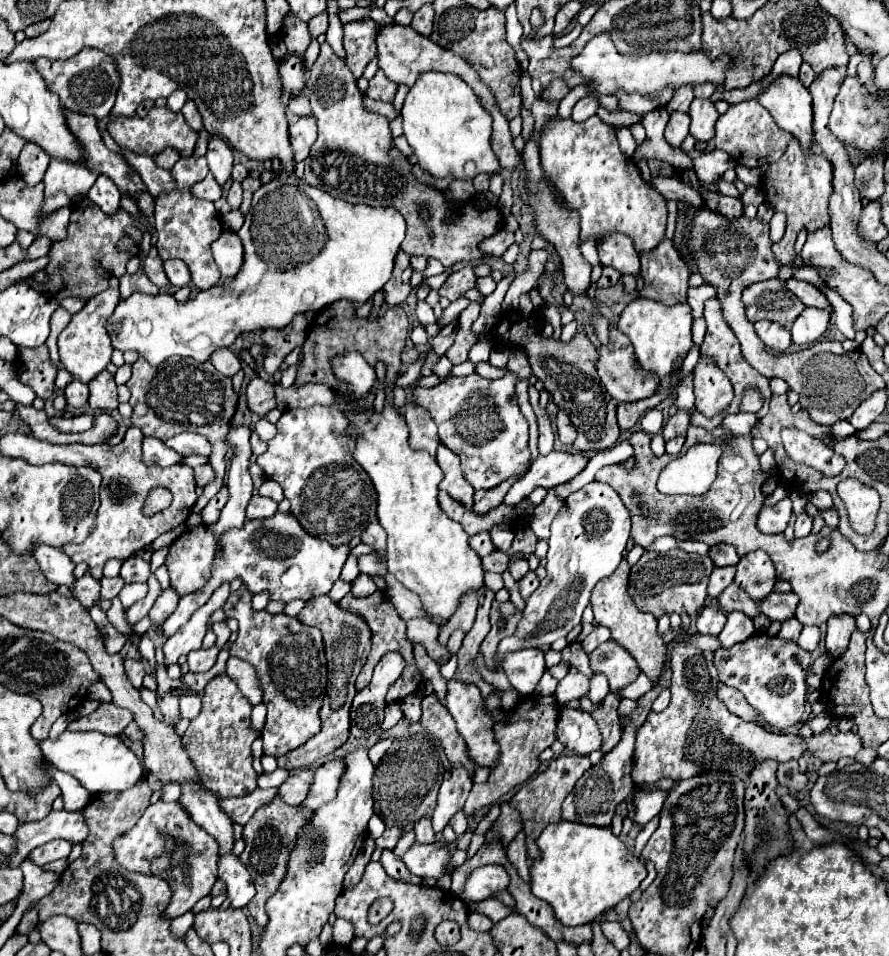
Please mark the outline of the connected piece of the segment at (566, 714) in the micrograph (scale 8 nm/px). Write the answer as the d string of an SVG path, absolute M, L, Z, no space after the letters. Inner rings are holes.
M562 709L558 719L558 741L576 755L590 755L602 747L602 735L594 717L578 709Z

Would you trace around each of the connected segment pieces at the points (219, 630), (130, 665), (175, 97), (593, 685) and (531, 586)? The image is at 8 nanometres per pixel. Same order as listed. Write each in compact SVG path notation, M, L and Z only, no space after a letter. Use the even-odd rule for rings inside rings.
M222 621L222 623L214 623L212 625L212 631L216 633L216 647L224 647L226 645L226 641L228 641L228 637L230 637L230 629L228 629L228 625L226 625L226 621Z
M124 659L124 667L126 667L126 675L128 675L130 683L132 683L136 689L142 689L142 679L144 679L144 675L146 675L144 663L138 661L138 659Z
M176 89L170 97L168 97L168 107L172 107L172 111L180 111L182 105L186 103L186 93L182 89Z
M594 673L594 677L590 679L590 701L596 705L596 703L602 703L604 697L610 693L608 689L608 681L602 673Z
M528 571L526 577L520 581L520 593L522 593L522 597L528 599L536 591L536 587L538 587L538 577L536 577L534 571Z

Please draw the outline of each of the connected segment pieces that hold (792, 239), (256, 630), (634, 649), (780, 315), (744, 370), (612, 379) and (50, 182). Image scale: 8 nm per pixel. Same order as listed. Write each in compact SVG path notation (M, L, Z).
M794 139L790 141L786 153L780 157L780 161L772 163L762 179L762 189L766 189L766 205L774 211L784 211L788 215L786 233L784 237L772 245L776 259L780 259L782 265L790 265L793 268L804 267L802 258L796 255L795 243L800 229L816 231L830 223L828 215L828 197L832 195L832 165L822 153L810 153L804 155L800 143Z
M240 587L222 607L226 617L234 617L240 623L238 639L232 643L230 655L250 661L256 667L260 685L264 689L264 703L268 707L266 725L262 729L264 755L282 757L288 751L304 745L312 735L320 733L318 711L326 695L324 643L322 633L316 627L302 625L296 617L254 611L250 607L250 597L252 595L248 589Z
M622 559L618 569L608 579L602 579L594 587L590 603L594 607L596 623L606 625L612 631L612 639L616 643L620 643L636 659L640 671L644 675L648 675L648 679L656 687L658 681L660 681L660 675L664 671L664 665L668 661L666 643L658 633L658 619L654 615L648 615L648 613L640 611L636 607L636 603L632 603L632 597L628 595L628 575L630 575L630 565L626 563L626 559Z
M778 279L750 285L742 293L742 301L752 323L760 319L772 319L784 327L790 327L790 323L804 309L804 303L792 291L788 291L784 285L778 287Z
M708 299L708 301L706 301L706 307L704 307L704 319L706 319L708 331L706 331L706 337L704 337L704 343L702 343L700 353L706 355L706 357L714 357L714 359L716 359L718 367L720 367L720 369L728 375L730 381L732 381L735 396L730 405L728 405L728 409L722 411L720 415L704 417L702 413L694 413L692 419L690 419L690 423L692 423L692 425L700 425L700 427L704 427L704 429L714 429L714 427L718 427L718 425L722 423L722 419L724 419L726 415L739 413L739 405L742 395L744 395L746 385L748 385L748 387L750 387L750 385L756 385L756 387L760 389L760 393L766 397L766 401L764 401L764 409L760 409L760 415L758 415L758 417L762 419L762 417L768 413L768 401L770 401L770 397L772 397L772 391L770 391L770 385L768 385L770 379L764 377L764 375L760 375L752 365L746 363L746 359L742 357L742 351L740 351L740 343L738 343L736 335L732 333L732 329L728 329L728 325L724 323L724 319L722 319L722 309L720 309L720 303L718 303L716 299Z
M616 327L610 329L610 339L606 345L600 345L598 347L598 359L596 359L596 371L606 387L606 391L620 403L624 401L640 401L640 399L646 399L646 397L652 397L658 387L660 387L660 379L656 379L656 375L644 371L638 363L636 363L636 357L634 357L634 351L632 351L632 343L626 339L626 335L622 335Z
M52 159L44 175L46 189L44 189L44 203L40 211L44 215L50 215L62 207L70 207L72 203L76 203L76 199L86 197L96 177L98 175L86 169L84 165Z

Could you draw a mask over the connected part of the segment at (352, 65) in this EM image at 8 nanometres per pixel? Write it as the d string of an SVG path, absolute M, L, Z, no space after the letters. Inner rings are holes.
M370 17L344 25L346 65L356 79L362 77L366 65L376 57L378 33L380 33L380 27Z

